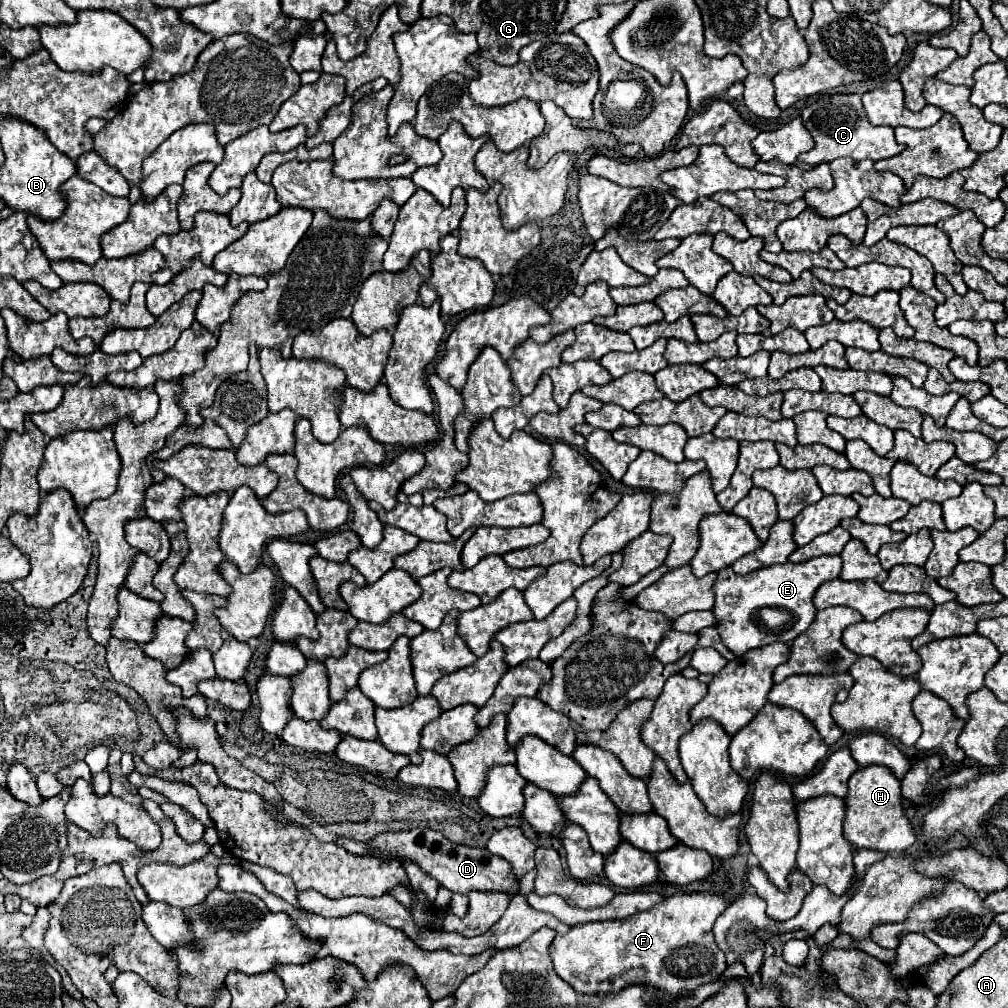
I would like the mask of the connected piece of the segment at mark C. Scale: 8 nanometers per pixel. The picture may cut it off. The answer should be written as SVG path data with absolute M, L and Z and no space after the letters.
M839 94L831 98L819 98L801 112L801 120L803 120L803 126L811 132L815 140L815 148L799 156L799 160L811 166L833 162L835 158L841 158L841 156L849 156L853 160L871 158L873 162L877 162L903 152L903 144L897 144L891 126L873 126L867 120L859 94Z

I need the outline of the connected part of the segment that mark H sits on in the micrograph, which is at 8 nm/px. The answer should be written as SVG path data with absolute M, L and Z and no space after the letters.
M865 766L855 772L849 780L849 794L845 798L847 816L843 824L843 834L855 848L879 850L885 854L905 852L917 842L917 832L913 830L907 812L901 804L901 782L885 766Z

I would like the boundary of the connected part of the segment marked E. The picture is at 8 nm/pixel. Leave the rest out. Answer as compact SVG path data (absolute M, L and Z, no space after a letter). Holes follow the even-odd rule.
M819 556L803 564L793 564L793 562L775 564L745 576L735 574L731 566L721 568L713 584L713 594L715 594L713 612L717 618L717 632L721 636L721 642L735 656L743 656L749 650L773 642L795 640L801 632L807 630L807 626L813 622L817 614L817 608L813 604L815 590L823 582L839 578L839 572L841 572L839 556ZM767 608L773 608L773 620Z

